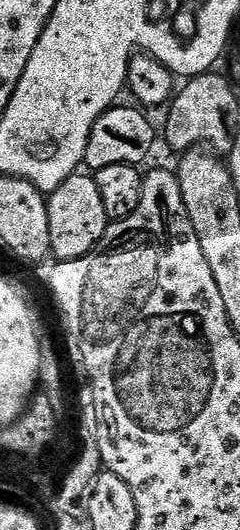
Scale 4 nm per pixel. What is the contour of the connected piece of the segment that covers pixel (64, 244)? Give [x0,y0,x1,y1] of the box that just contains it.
[47,173,111,260]

